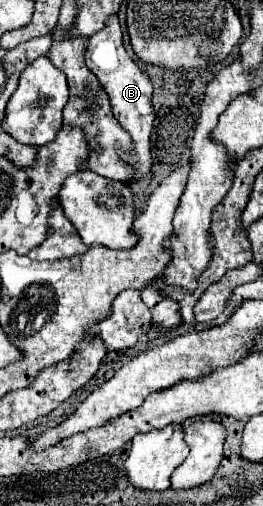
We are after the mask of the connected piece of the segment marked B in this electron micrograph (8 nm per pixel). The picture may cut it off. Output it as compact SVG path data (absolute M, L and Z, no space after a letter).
M112 16L104 30L92 34L88 38L88 50L86 50L86 66L98 76L100 84L104 86L110 104L112 104L112 114L114 118L122 124L124 130L128 130L134 148L132 152L120 152L120 158L134 168L134 178L142 180L150 174L152 170L152 154L150 154L150 134L152 134L152 124L154 124L154 108L152 108L152 82L148 74L144 74L138 64L128 56L122 44L122 30L118 24L118 16Z

